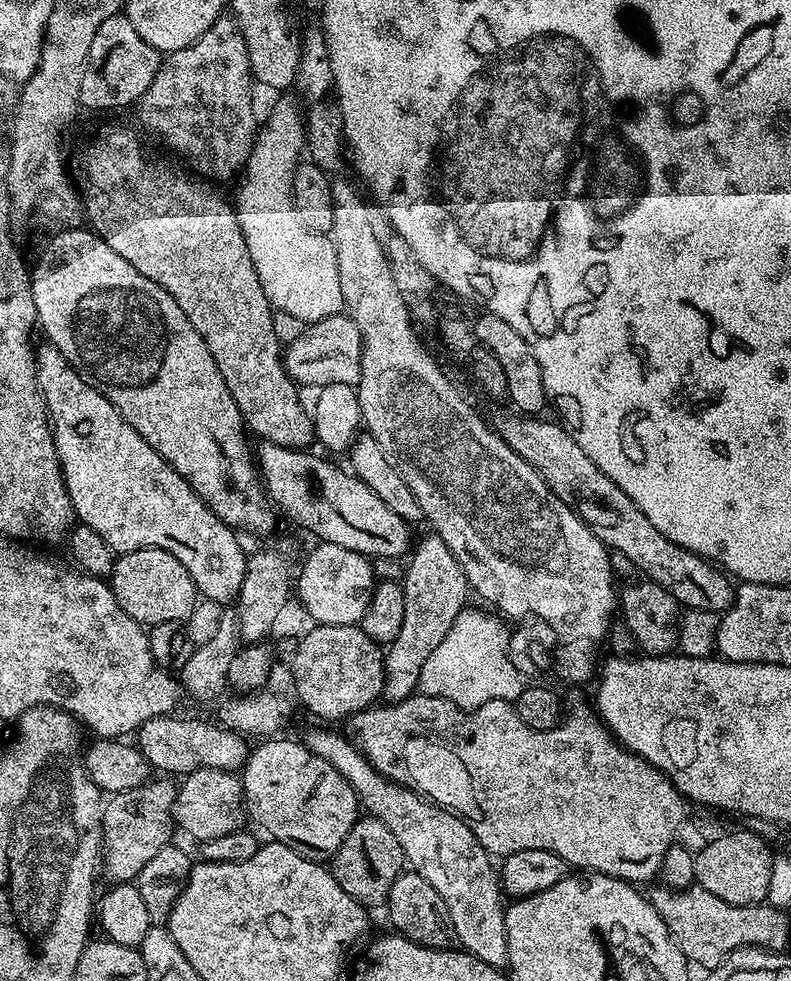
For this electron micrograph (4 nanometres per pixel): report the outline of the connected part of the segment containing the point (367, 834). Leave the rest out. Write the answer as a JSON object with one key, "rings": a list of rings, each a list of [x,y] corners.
{"rings":[[[371,814],[361,815],[350,826],[339,850],[330,861],[330,871],[338,886],[350,894],[350,898],[365,906],[383,905],[390,894],[390,886],[405,868],[404,851],[402,846],[398,846],[398,838],[394,838],[388,827]]]}

